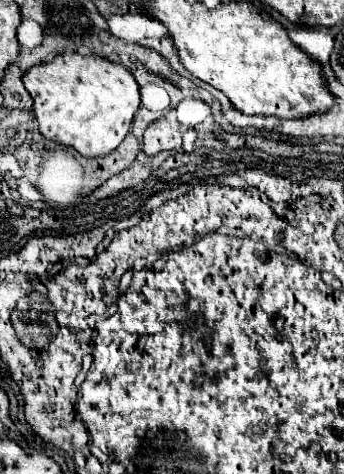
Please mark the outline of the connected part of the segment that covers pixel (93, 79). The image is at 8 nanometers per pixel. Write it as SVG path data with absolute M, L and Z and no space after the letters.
M58 54L52 62L32 66L24 76L24 86L34 100L34 114L40 124L40 132L48 140L56 140L64 146L72 146L82 156L106 156L118 148L130 130L132 118L140 106L140 92L134 76L128 68L112 64L100 56L80 56L80 54Z

